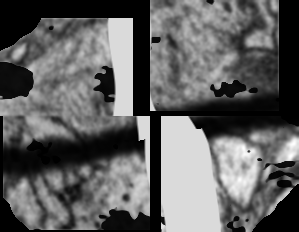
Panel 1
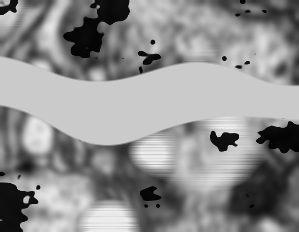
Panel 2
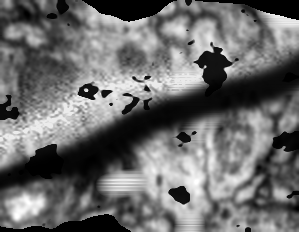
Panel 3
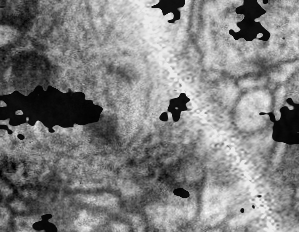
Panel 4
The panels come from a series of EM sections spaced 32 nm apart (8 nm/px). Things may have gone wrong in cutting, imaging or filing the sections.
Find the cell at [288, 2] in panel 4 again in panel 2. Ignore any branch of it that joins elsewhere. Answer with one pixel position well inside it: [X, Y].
[47, 204]

